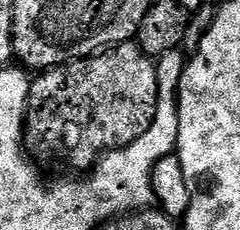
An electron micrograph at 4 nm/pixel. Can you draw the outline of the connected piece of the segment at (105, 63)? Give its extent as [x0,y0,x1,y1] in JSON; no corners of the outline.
[27,41,157,172]

